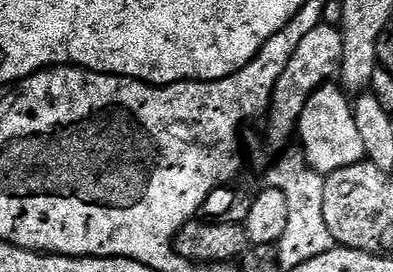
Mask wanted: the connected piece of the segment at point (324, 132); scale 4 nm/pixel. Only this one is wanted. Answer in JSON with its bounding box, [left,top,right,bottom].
[298,83,365,175]

